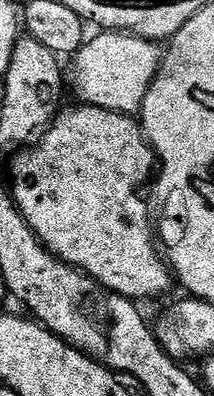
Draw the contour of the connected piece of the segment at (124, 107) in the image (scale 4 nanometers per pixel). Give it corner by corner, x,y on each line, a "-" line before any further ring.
97,32
90,37
85,45
77,51
73,62
73,86
82,103
107,108
111,112
119,112
130,116
141,113
141,105
155,80
155,76
161,67
163,50
156,42
150,42
148,38
136,38
133,34
124,32

